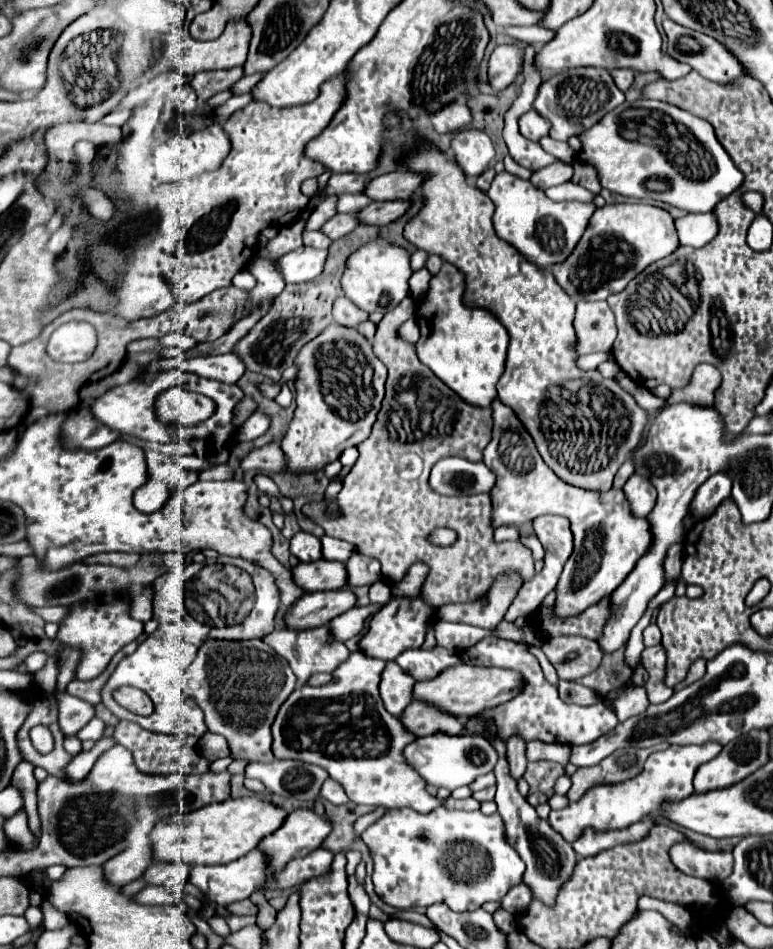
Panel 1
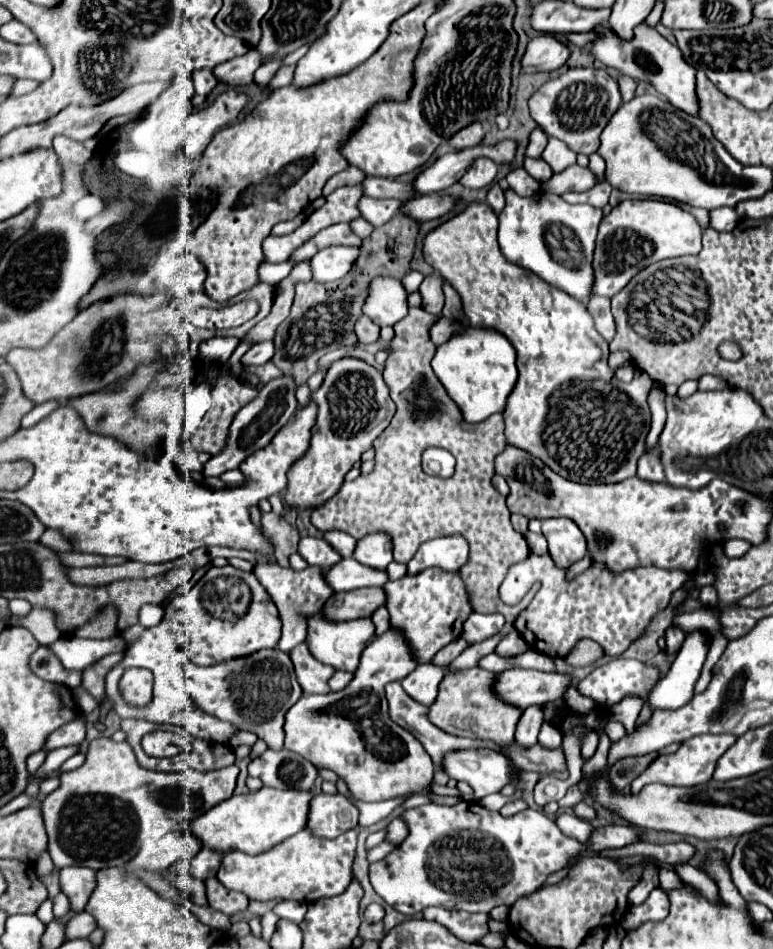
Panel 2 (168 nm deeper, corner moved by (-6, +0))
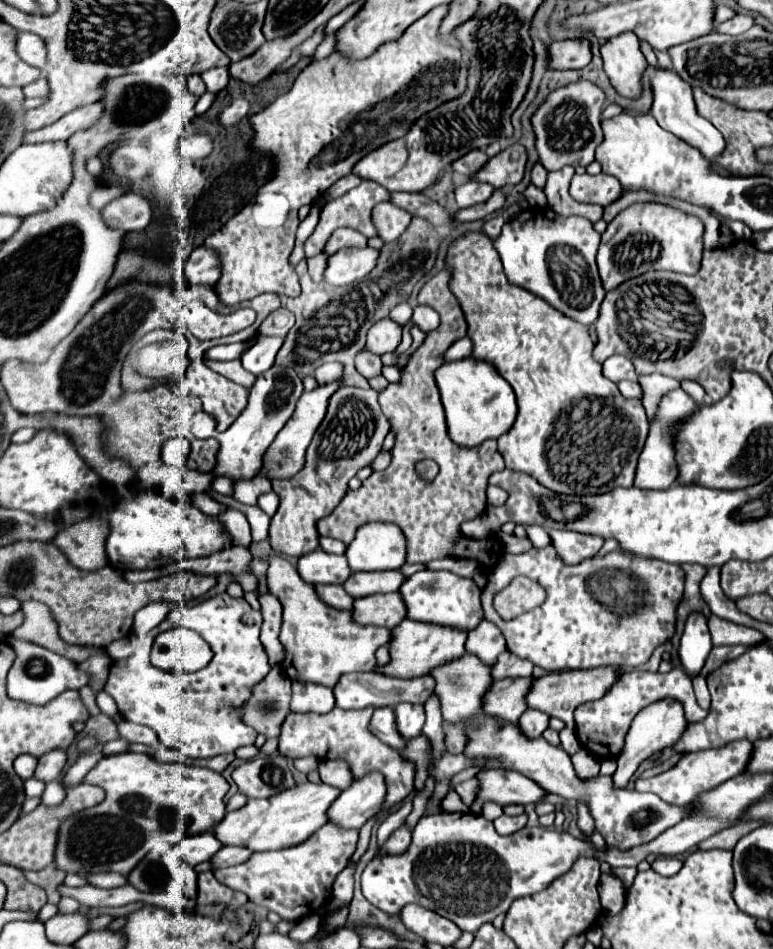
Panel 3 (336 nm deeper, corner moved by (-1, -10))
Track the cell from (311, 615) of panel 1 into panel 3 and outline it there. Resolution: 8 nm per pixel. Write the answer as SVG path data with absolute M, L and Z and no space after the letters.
M399 593L367 595L355 599L351 615L353 621L361 625L377 625L377 627L391 629L405 619L405 607Z

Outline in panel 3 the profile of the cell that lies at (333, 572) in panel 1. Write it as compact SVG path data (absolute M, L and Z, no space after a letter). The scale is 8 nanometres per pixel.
M381 571L381 573L353 573L345 583L343 589L351 597L363 597L373 593L393 593L399 591L405 577L399 571Z

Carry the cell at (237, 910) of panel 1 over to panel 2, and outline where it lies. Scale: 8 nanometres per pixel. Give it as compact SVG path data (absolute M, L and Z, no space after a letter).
M208 877L204 883L206 883L206 895L208 895L210 907L214 907L226 915L246 911L248 897L244 897L244 893L234 893L232 889L224 889L224 885L220 885L216 877Z

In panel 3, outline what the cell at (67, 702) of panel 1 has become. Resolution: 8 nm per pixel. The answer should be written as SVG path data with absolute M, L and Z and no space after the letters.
M53 749L53 751L47 751L45 755L41 755L39 759L39 765L37 765L37 771L35 771L35 777L41 779L41 781L51 781L51 779L57 779L65 767L65 761L67 761L67 753L65 749Z

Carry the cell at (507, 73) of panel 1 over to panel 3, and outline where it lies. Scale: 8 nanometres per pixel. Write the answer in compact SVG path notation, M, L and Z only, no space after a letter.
M555 41L549 45L549 69L565 71L565 69L583 69L591 61L591 49L587 41Z

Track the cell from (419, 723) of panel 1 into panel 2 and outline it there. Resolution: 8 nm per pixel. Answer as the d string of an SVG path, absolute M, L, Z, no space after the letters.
M474 667L468 671L452 671L446 673L440 683L440 693L430 707L430 721L450 735L462 735L470 739L490 739L500 747L514 743L514 729L522 715L522 709L510 705L498 697L494 691L496 673L490 673L482 667Z

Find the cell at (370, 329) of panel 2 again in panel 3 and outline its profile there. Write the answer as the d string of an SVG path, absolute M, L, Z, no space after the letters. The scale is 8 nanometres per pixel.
M361 349L361 351L357 353L357 357L355 357L355 367L357 367L357 371L359 371L363 377L367 377L367 379L379 375L379 373L381 373L381 365L383 365L383 363L381 363L379 355L375 355L375 353L367 351L367 349Z

